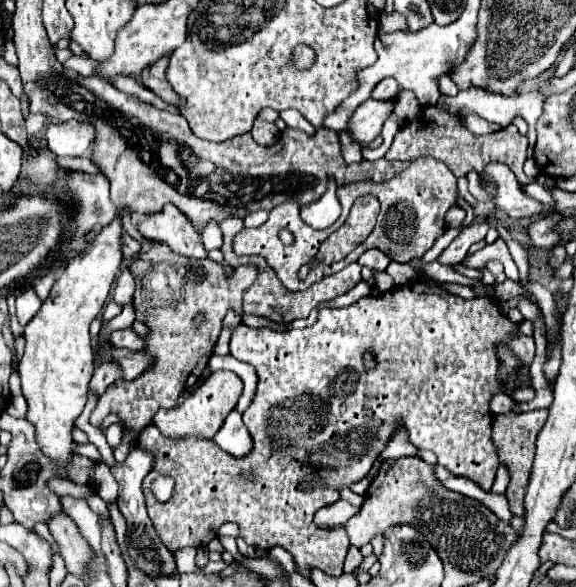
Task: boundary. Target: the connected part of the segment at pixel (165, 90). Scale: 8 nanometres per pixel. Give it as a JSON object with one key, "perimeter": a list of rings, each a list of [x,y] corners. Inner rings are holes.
{"perimeter":[[[169,55],[162,56],[156,64],[152,64],[150,68],[146,68],[142,72],[142,78],[144,78],[144,84],[148,88],[152,88],[162,100],[166,100],[166,104],[172,104],[178,112],[182,112],[184,100],[182,100],[182,96],[178,96],[174,92],[174,88],[170,88],[168,80],[166,80],[166,68],[168,68],[169,59]]]}

